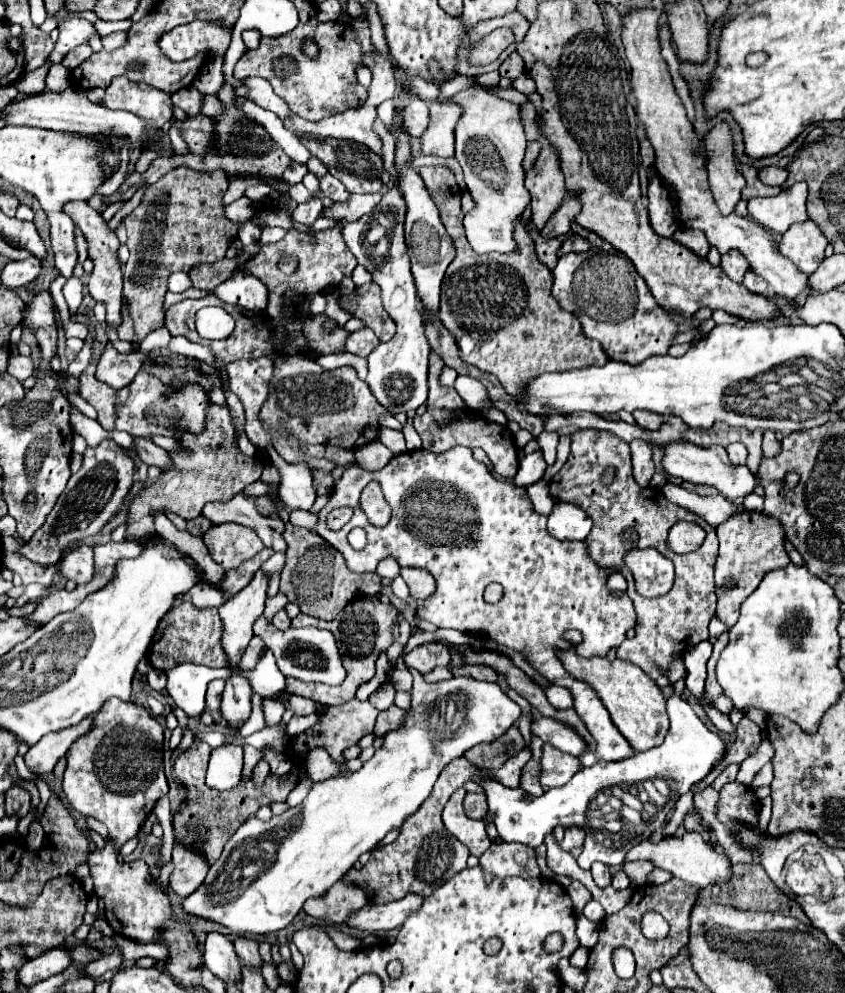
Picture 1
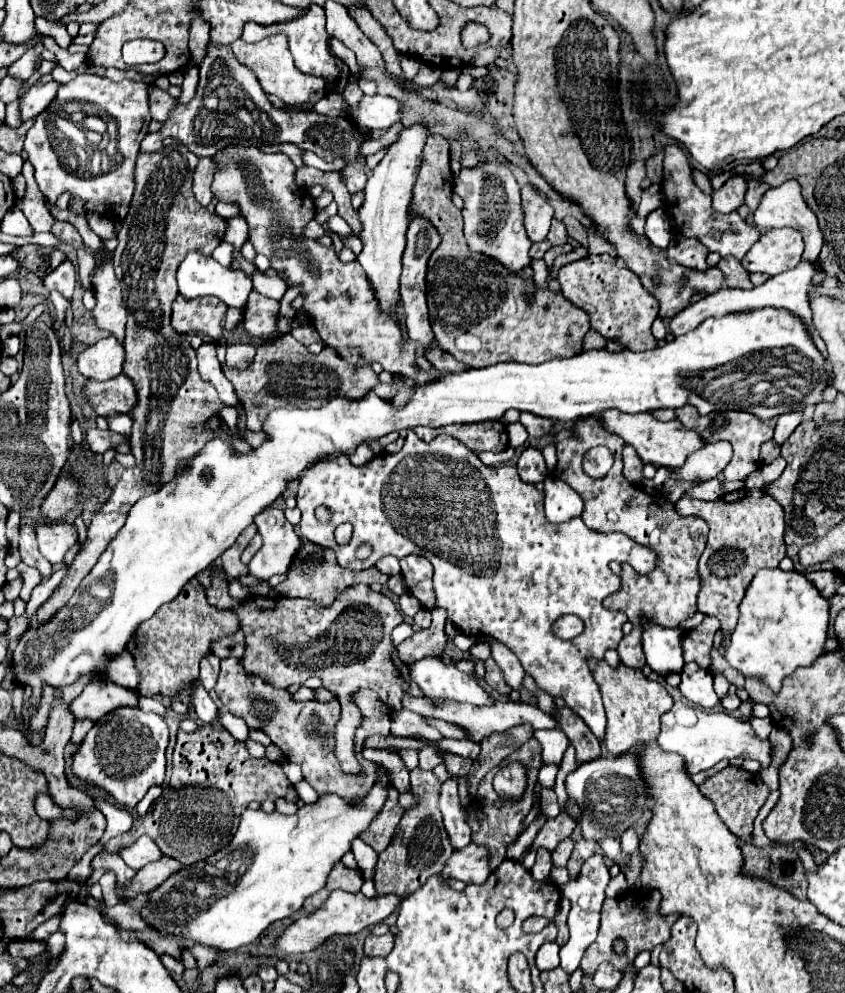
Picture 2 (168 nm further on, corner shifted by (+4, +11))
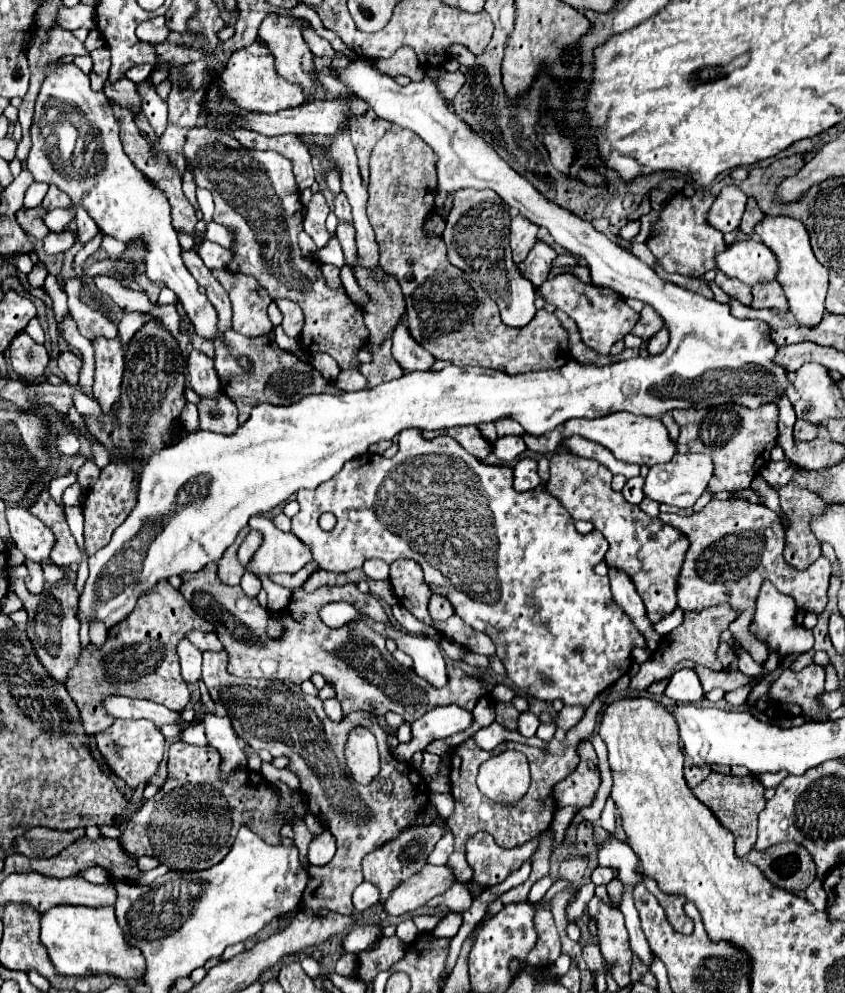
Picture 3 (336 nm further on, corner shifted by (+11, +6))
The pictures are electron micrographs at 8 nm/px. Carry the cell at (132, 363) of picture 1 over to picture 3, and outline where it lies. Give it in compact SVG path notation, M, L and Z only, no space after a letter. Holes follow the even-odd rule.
M61 353L59 355L59 369L65 373L65 383L75 387L79 385L79 373L81 373L81 359L75 353Z

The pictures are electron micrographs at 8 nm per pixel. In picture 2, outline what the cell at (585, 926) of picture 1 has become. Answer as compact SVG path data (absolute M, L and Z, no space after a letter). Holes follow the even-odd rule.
M600 854L590 856L580 870L580 876L574 882L568 882L566 886L562 886L562 896L570 900L572 908L568 914L568 928L570 928L570 940L568 944L560 950L560 968L564 968L568 974L572 974L578 966L580 966L580 958L584 956L588 944L596 938L596 928L600 924L600 908L604 902L604 888L610 880L608 868L604 866L604 858Z

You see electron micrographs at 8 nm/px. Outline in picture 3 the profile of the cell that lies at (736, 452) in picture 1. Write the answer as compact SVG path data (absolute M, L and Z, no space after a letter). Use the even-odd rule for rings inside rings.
M677 453L669 463L663 465L653 465L649 469L649 475L645 477L645 497L657 501L657 503L667 503L675 507L693 507L695 501L701 497L701 493L707 489L707 483L713 477L713 461L705 457L703 453L695 455L681 455Z

